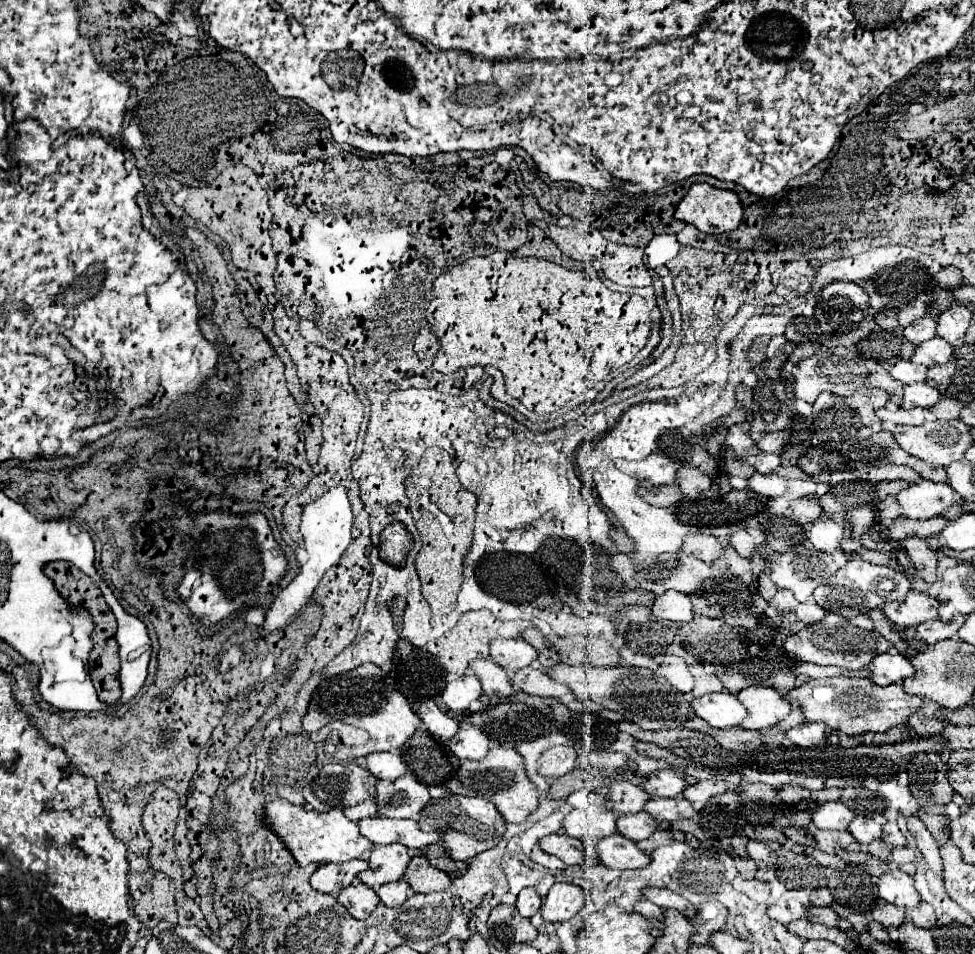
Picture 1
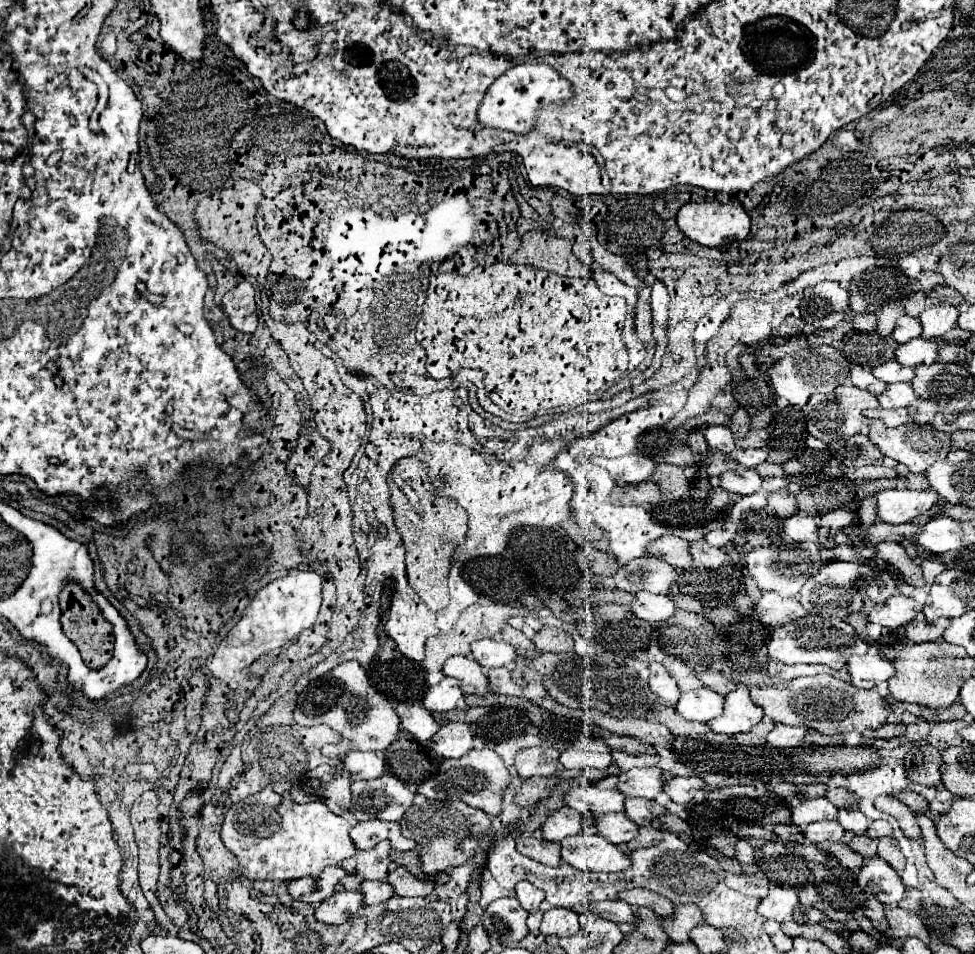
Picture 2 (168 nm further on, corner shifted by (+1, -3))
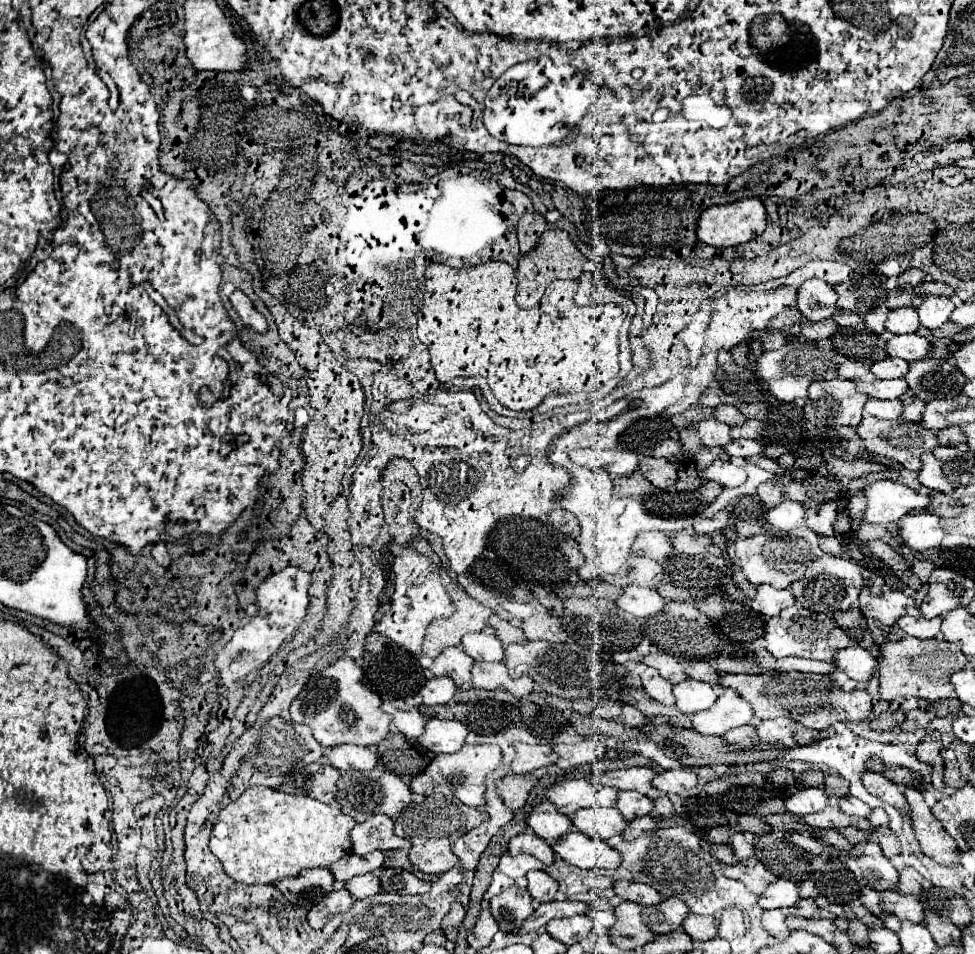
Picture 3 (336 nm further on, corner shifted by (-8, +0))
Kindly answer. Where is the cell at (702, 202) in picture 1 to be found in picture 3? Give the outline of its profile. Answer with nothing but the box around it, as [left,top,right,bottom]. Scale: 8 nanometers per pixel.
[696,197,766,247]

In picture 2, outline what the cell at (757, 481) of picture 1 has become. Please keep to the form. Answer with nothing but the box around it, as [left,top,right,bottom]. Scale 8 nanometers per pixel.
[719,466,769,494]

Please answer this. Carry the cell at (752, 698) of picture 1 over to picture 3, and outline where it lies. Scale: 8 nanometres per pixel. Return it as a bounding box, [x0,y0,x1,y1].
[692,689,754,735]

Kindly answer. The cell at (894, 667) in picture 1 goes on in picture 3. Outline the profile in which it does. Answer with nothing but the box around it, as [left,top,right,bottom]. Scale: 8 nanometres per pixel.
[830,645,880,691]

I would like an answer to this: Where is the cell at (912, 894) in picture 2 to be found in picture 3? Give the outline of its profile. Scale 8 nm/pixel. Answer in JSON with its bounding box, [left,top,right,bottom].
[898,867,924,895]

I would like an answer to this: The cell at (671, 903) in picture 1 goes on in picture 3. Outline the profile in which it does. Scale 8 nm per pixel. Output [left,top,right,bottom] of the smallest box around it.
[614,881,664,905]

